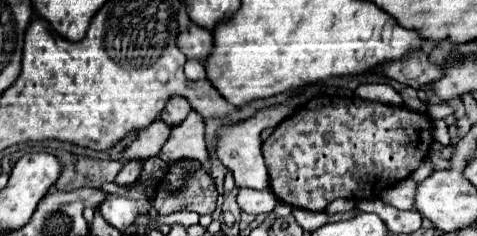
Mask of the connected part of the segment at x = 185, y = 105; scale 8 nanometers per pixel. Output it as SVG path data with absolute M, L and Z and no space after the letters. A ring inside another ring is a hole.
M170 97L164 111L160 113L160 119L166 121L170 127L174 127L186 119L188 111L190 111L190 103L184 97Z

